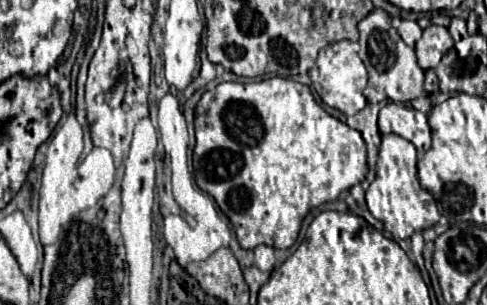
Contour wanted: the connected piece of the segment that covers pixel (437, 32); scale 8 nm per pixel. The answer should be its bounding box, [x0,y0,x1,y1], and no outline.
[416,25,454,69]

